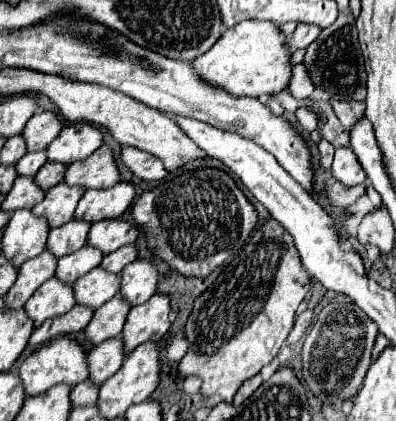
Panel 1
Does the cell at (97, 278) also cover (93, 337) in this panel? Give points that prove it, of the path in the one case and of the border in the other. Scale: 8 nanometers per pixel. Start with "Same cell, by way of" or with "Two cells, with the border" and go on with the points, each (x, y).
Two cells, with the border (95, 310), (99, 309), (102, 305), (104, 305), (104, 303), (106, 303), (106, 301), (112, 300), (112, 297), (115, 297), (117, 294), (119, 294)

